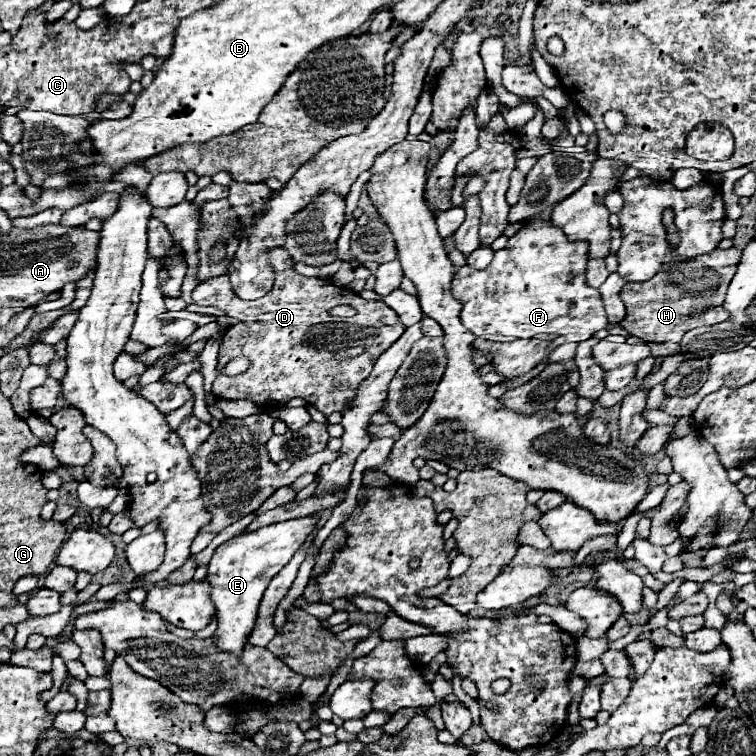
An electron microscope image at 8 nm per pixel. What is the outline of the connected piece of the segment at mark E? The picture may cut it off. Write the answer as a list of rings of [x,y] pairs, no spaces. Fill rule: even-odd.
[[[309,515],[301,519],[267,525],[257,531],[233,537],[227,543],[219,545],[209,563],[207,581],[213,587],[211,597],[219,619],[215,643],[221,651],[237,657],[243,653],[243,645],[247,643],[247,637],[255,625],[257,609],[269,581],[291,561],[293,553],[307,541],[313,529],[315,529],[315,515]]]

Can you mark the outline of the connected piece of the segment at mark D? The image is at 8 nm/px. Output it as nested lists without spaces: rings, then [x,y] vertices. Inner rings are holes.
[[[273,249],[271,251],[271,265],[275,269],[275,285],[273,289],[255,301],[243,301],[235,297],[229,277],[213,277],[203,283],[199,283],[193,291],[193,299],[197,305],[213,305],[219,309],[225,309],[227,315],[237,317],[239,323],[229,327],[223,335],[223,343],[219,349],[219,375],[213,383],[213,395],[219,399],[249,399],[257,403],[259,407],[275,407],[283,405],[293,397],[305,399],[309,405],[317,407],[325,417],[329,417],[333,411],[343,413],[343,407],[351,403],[355,397],[355,391],[363,379],[371,373],[371,367],[375,365],[375,359],[395,343],[405,327],[399,323],[399,315],[391,311],[383,301],[365,301],[357,293],[345,287],[337,287],[331,281],[319,279],[319,277],[303,277],[293,269],[293,259],[287,253],[287,249]],[[347,303],[351,307],[357,307],[357,313],[353,317],[333,317],[329,315],[329,309],[335,305]],[[235,357],[247,357],[251,361],[251,367],[247,373],[237,377],[227,377],[221,373],[221,369]]]

